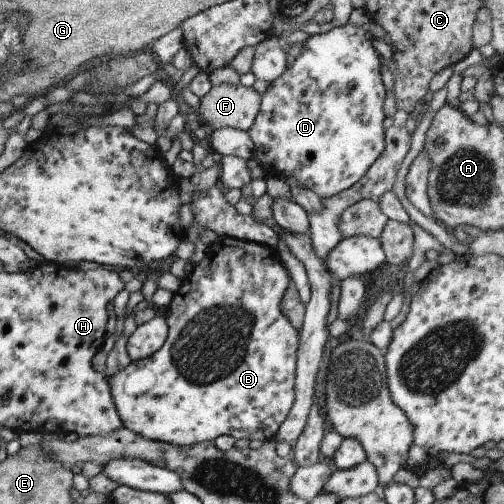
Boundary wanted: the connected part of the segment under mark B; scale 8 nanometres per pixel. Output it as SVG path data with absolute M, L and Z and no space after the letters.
M223 236L215 243L208 245L204 256L199 263L195 263L186 278L181 279L181 284L176 292L172 293L171 300L163 316L167 326L166 339L163 346L156 350L151 356L141 360L130 360L129 364L115 372L113 376L104 376L107 383L117 416L125 428L133 431L143 438L169 443L175 446L191 446L195 443L212 442L214 438L221 435L231 435L235 440L245 438L247 440L267 441L272 439L279 425L289 414L293 400L295 400L295 358L299 348L299 331L295 330L287 317L281 313L281 298L287 290L289 276L287 271L277 260L275 250L271 247L261 246L249 241L243 241L231 236Z

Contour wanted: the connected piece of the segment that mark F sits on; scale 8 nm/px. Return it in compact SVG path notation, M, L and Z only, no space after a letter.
M220 83L211 86L211 89L205 96L199 98L197 115L201 116L206 128L215 130L223 127L229 127L246 132L251 128L255 115L259 110L260 94L253 87L243 86L241 83L228 84Z

